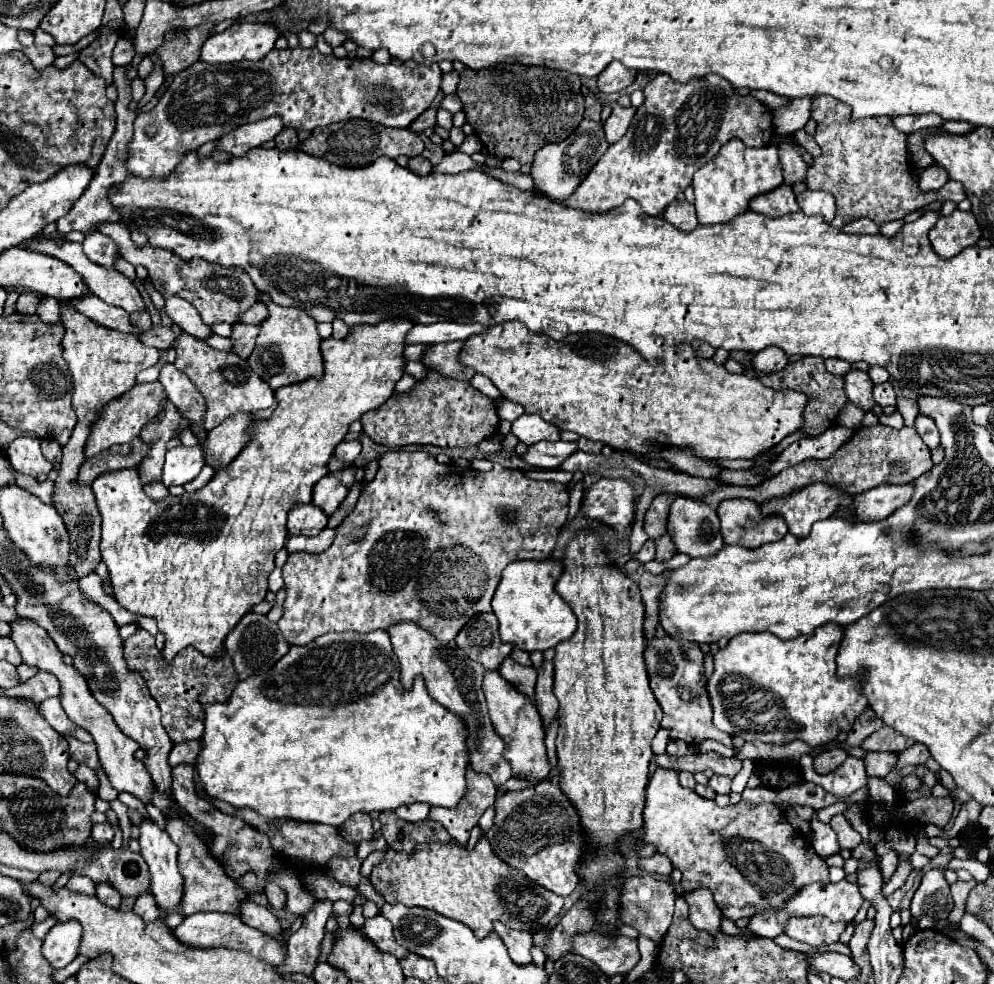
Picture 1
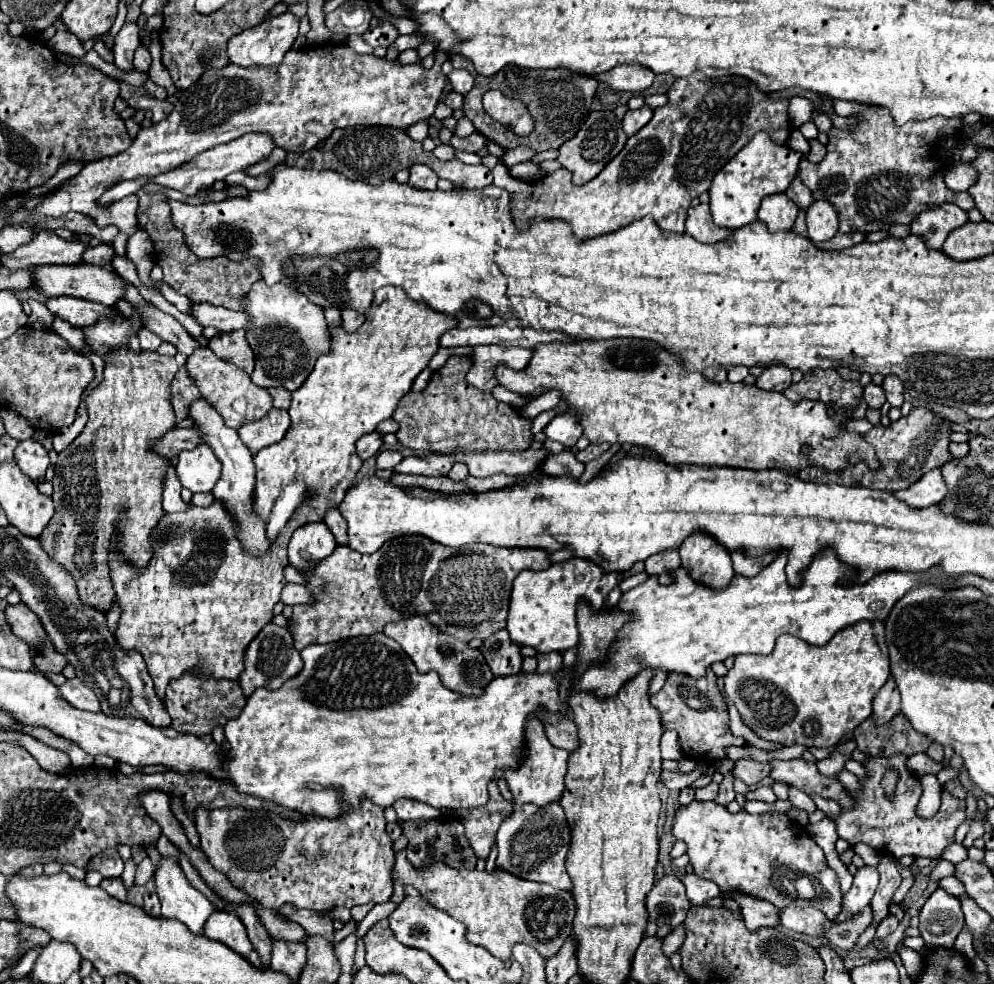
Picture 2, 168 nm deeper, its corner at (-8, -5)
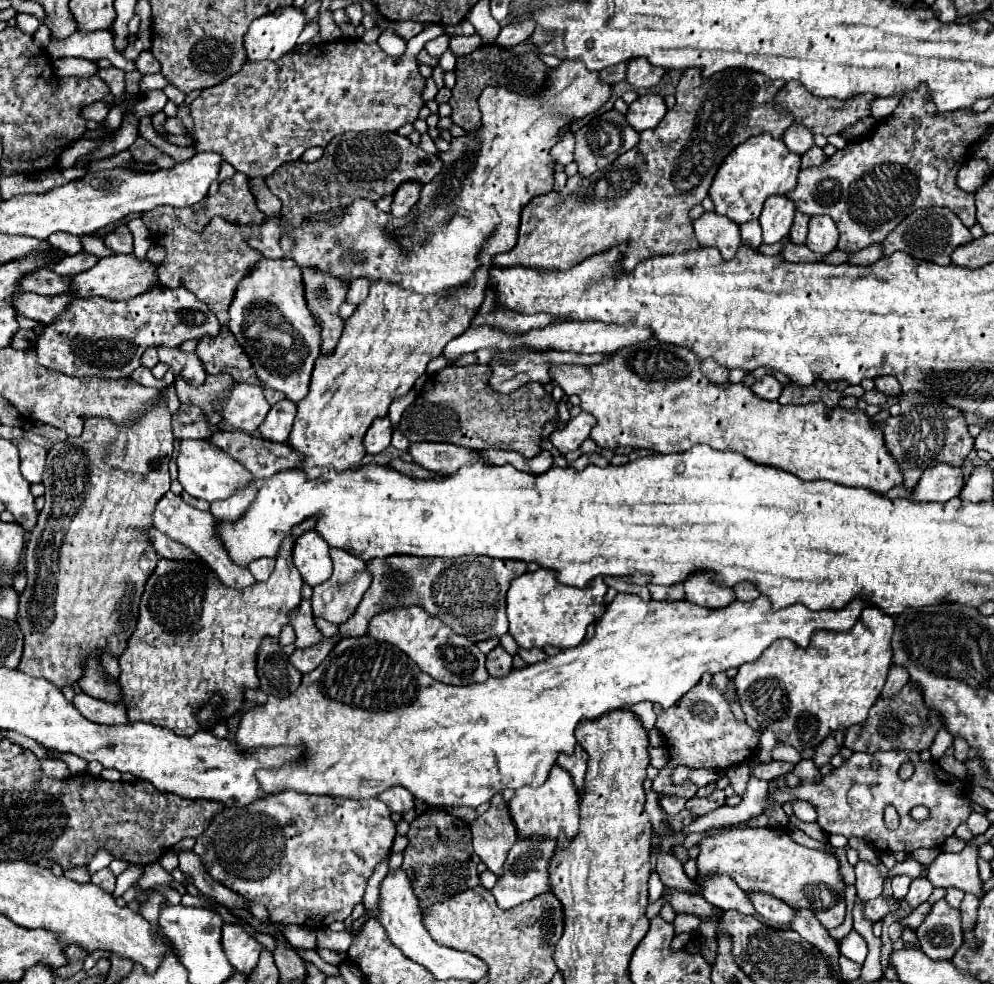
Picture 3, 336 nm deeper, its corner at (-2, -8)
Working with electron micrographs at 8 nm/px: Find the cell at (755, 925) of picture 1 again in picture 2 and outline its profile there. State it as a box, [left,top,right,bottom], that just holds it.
[728,891,778,931]

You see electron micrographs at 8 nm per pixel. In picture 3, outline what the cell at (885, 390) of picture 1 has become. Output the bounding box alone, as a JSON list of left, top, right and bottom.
[874,376,902,398]

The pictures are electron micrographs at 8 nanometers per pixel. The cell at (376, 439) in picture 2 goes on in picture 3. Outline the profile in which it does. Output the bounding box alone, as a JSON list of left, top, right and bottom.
[364,418,392,456]

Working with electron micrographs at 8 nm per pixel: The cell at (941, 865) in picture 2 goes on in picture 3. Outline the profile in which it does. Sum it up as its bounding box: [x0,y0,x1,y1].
[904,876,932,908]

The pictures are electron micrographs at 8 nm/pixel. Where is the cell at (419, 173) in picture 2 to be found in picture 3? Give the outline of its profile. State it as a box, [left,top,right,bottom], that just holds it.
[390,182,422,218]

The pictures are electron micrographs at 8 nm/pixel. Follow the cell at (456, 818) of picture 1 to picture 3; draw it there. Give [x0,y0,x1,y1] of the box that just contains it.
[470,794,518,876]

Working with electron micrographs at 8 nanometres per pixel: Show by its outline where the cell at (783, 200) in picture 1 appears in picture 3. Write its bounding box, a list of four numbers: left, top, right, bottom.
[760,196,794,244]

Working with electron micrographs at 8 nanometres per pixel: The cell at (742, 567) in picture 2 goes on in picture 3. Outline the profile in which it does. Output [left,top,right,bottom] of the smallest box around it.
[734,582,760,600]

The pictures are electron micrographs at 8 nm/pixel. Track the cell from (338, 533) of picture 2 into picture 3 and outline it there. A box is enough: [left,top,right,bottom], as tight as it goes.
[310,548,372,624]

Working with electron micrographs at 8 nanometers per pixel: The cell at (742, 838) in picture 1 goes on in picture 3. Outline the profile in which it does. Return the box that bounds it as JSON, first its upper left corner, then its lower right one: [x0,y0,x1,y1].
[698,828,846,930]

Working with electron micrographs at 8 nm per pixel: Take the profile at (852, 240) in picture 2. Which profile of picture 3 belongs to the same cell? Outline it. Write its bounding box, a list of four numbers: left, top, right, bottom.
[782,242,824,262]

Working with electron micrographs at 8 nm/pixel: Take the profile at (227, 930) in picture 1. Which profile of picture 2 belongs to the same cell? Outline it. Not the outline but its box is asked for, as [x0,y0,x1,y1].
[206,911,260,967]

